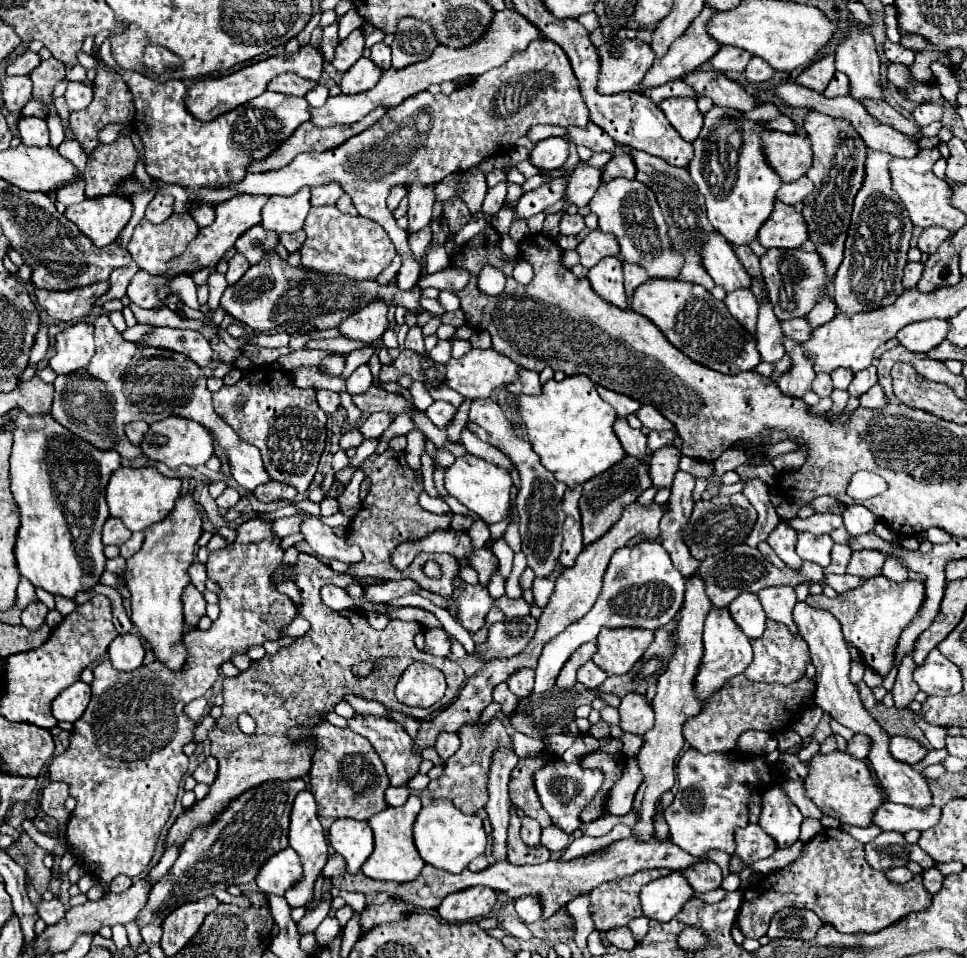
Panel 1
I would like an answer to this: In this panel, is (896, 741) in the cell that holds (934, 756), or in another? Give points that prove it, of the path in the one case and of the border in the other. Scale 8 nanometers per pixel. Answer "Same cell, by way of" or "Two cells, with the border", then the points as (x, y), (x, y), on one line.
Two cells, with the border (911, 765), (919, 764), (919, 762), (921, 762), (930, 751)

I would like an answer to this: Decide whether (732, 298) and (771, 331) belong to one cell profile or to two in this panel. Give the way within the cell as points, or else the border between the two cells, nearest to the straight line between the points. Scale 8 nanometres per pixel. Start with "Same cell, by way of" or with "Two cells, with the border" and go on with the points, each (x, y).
Two cells, with the border (750, 289), (750, 291), (756, 297), (757, 302), (759, 303), (756, 337)

